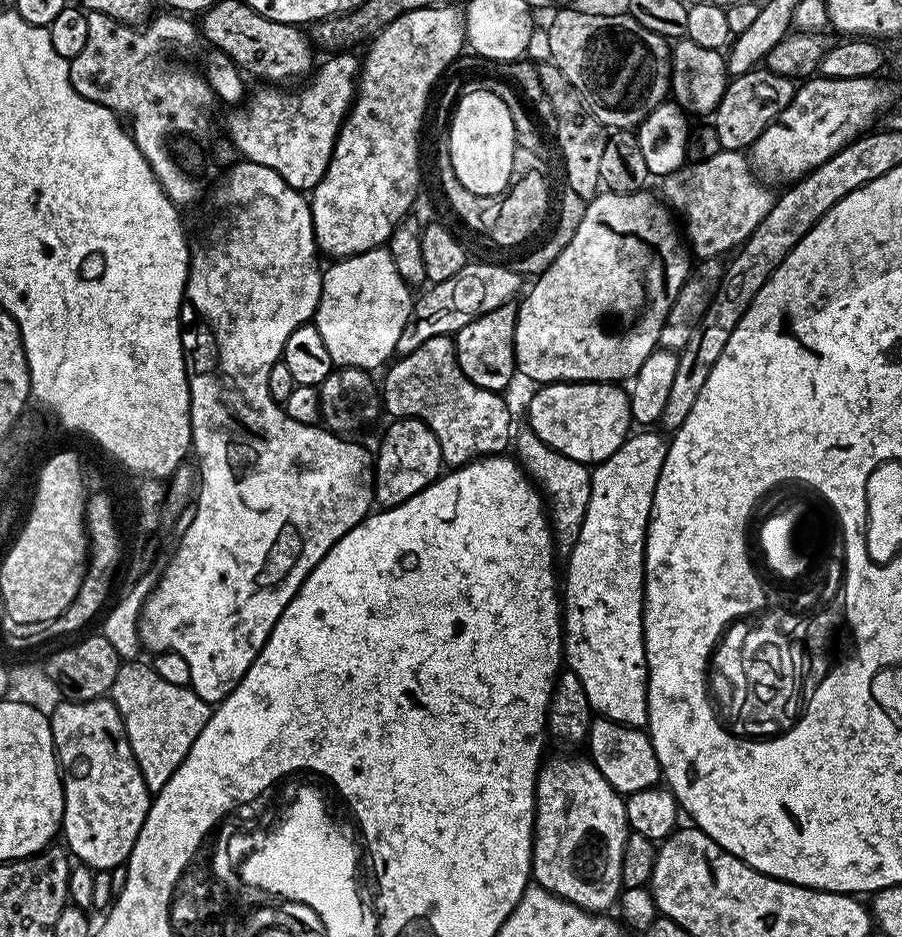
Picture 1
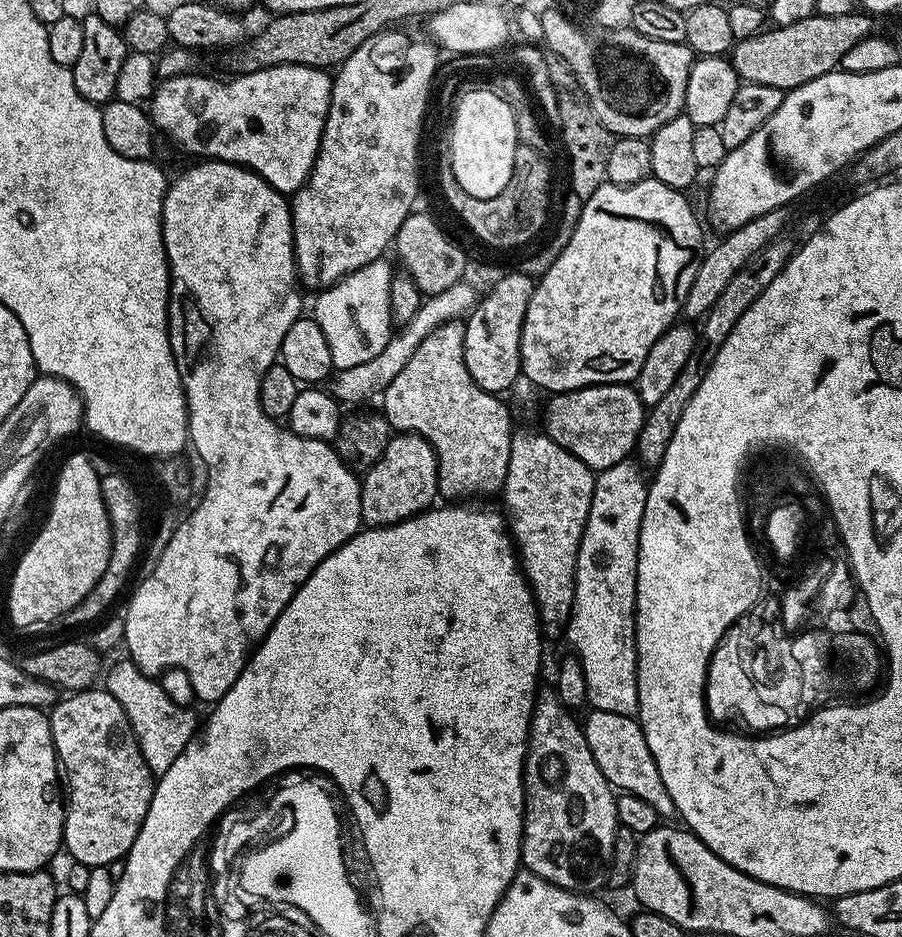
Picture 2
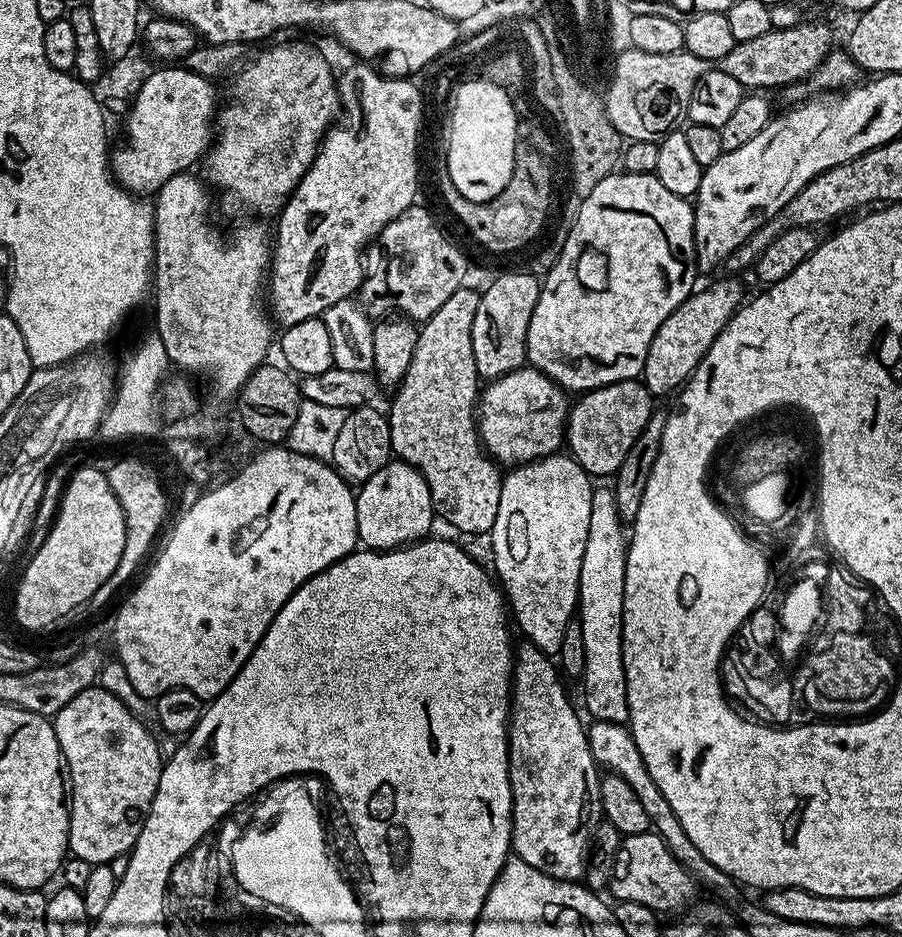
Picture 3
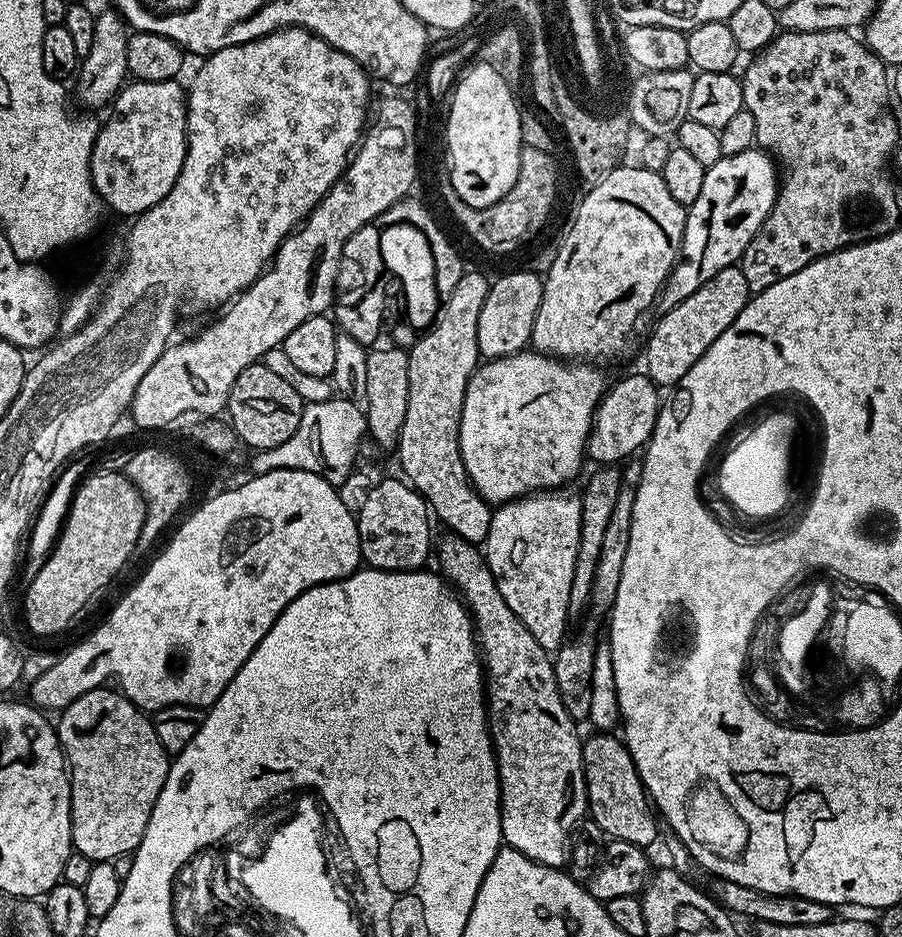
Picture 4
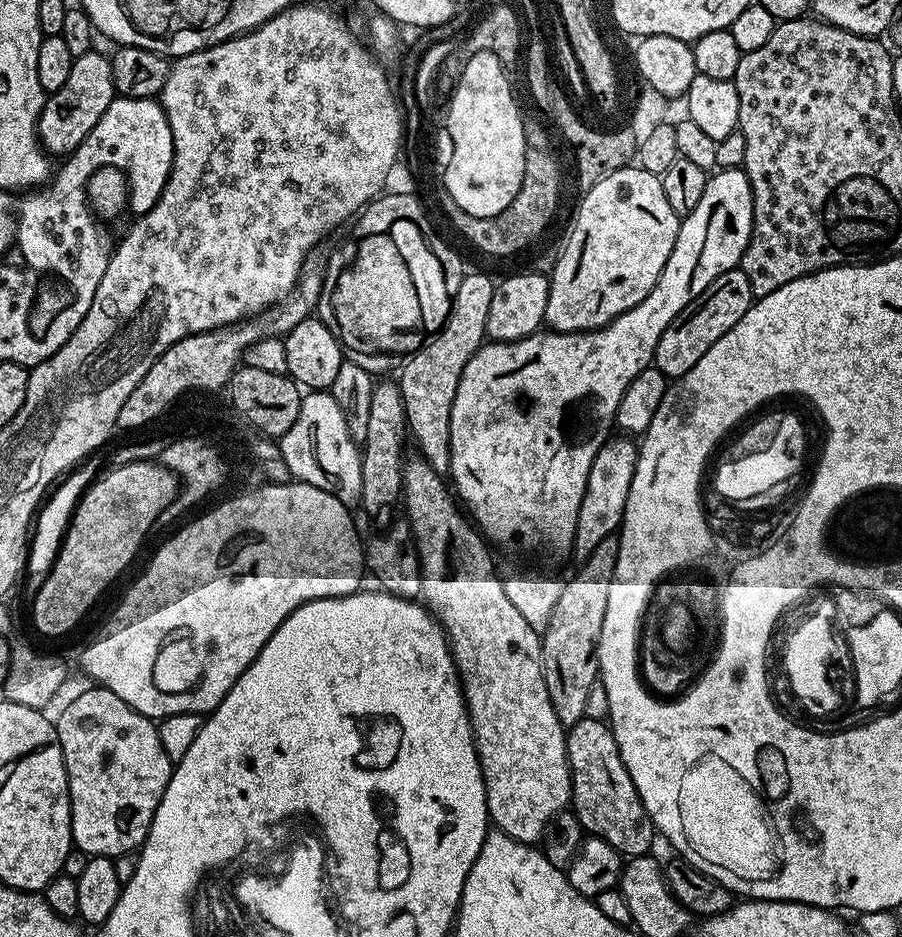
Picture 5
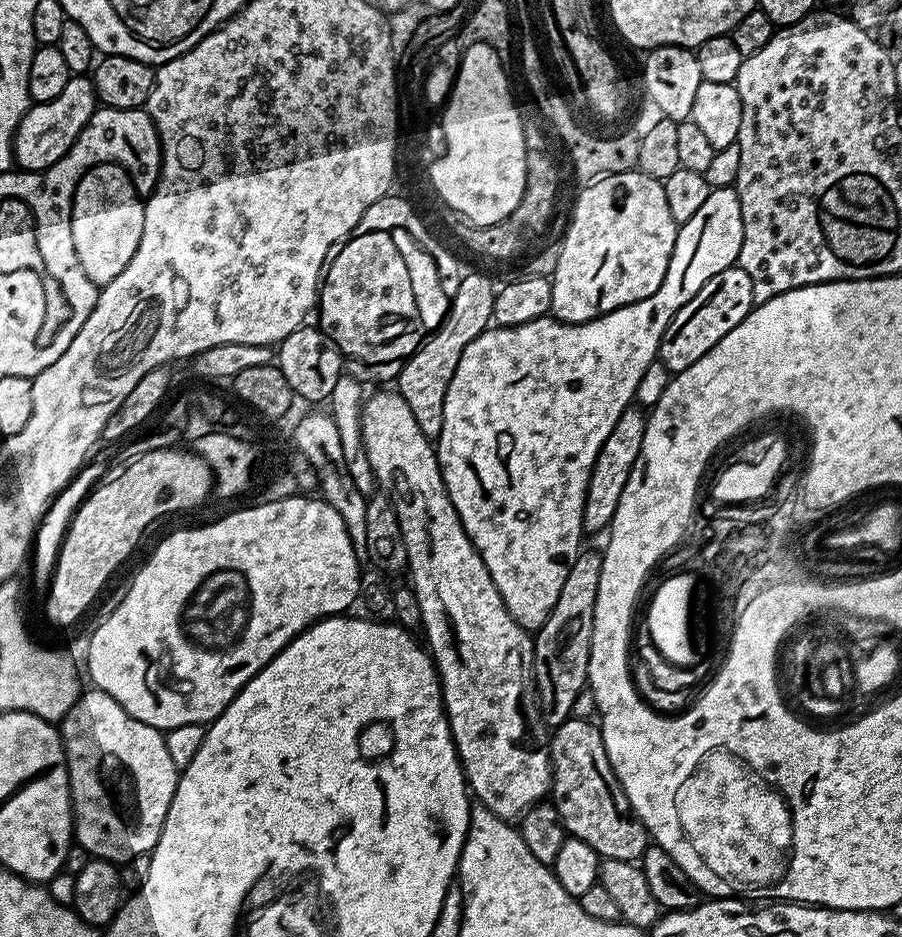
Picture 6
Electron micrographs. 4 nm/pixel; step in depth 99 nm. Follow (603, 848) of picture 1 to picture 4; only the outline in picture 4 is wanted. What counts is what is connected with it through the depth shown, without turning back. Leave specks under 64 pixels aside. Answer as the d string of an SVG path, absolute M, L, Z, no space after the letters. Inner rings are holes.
M447 538L448 540L439 541L438 556L440 552L440 568L445 580L449 585L462 597L465 604L468 605L468 611L472 614L472 623L479 647L482 649L482 663L486 673L486 707L490 717L490 731L494 737L494 747L496 750L496 769L500 775L500 835L503 843L507 847L518 850L522 854L526 854L526 858L530 858L539 864L545 864L551 868L563 869L570 859L570 837L575 833L578 825L585 819L588 812L588 791L586 790L586 778L584 777L584 746L582 736L576 733L578 728L577 721L570 718L570 714L566 714L566 706L562 706L562 698L558 694L558 684L554 678L554 670L552 669L553 657L550 652L543 649L542 646L534 640L534 637L526 626L519 621L514 612L506 606L506 601L502 598L501 591L495 585L495 580L491 576L487 562L484 559L481 549L477 545L468 543L467 540L459 538Z

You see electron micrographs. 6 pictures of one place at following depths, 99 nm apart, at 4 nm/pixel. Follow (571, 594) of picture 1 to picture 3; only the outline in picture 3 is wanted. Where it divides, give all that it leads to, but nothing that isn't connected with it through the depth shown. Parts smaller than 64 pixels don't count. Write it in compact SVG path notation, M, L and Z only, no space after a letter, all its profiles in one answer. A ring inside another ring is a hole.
M597 487L590 506L590 530L586 539L586 550L582 557L578 619L582 626L582 646L586 646L584 704L593 721L627 725L630 706L626 698L626 670L622 662L622 618L624 617L624 591L626 590L626 558L628 541L625 521L621 520L616 505L616 494L611 487Z

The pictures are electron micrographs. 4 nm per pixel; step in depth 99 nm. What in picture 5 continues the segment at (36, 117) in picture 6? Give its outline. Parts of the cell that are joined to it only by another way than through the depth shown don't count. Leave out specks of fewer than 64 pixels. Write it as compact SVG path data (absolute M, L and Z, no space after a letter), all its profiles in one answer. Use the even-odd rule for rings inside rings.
M93 50L73 59L70 66L70 78L62 85L62 90L51 93L45 99L44 108L36 123L36 134L45 152L53 157L67 157L94 130L98 118L106 114L106 106L115 100L118 93L114 86L114 70L111 59L103 56L99 50Z

